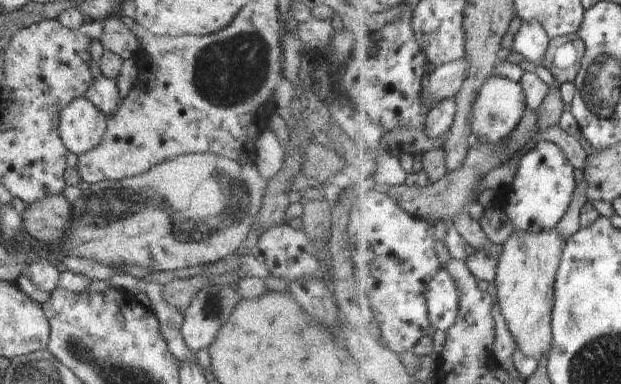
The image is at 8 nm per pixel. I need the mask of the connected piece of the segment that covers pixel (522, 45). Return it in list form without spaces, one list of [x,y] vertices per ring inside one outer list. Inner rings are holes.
[[[523,20],[515,35],[513,49],[530,61],[532,67],[543,66],[551,42],[552,37],[541,22]]]

